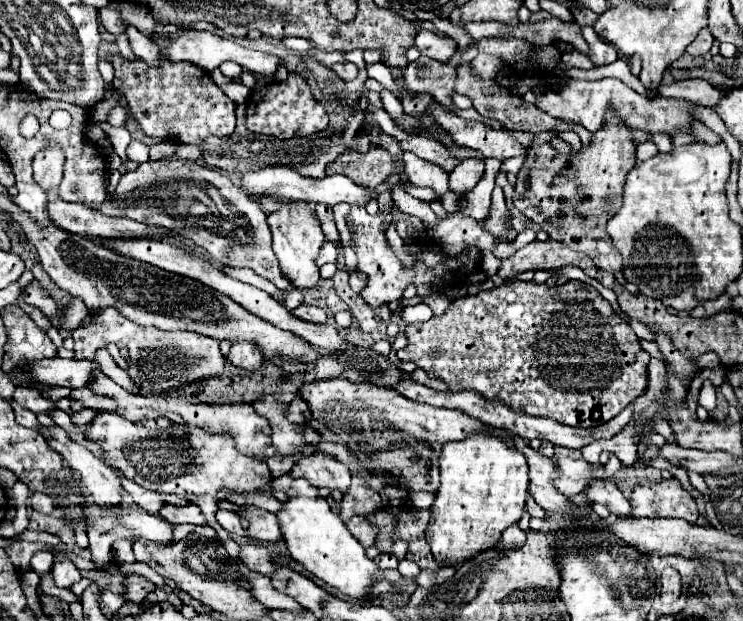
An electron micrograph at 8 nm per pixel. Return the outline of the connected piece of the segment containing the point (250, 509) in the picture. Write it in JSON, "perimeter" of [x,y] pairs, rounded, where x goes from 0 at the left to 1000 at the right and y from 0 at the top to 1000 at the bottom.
{"perimeter":[[[324,815],[316,821],[322,831],[332,834],[335,847],[330,850],[330,860],[341,870],[354,870],[354,873],[373,873],[378,870],[376,844],[370,837],[370,828],[346,818],[346,815]]]}

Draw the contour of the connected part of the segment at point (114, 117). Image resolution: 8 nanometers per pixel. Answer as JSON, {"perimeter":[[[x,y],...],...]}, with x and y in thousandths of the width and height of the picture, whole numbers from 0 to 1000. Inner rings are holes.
{"perimeter":[[[163,164],[149,177],[144,196],[147,196],[149,203],[168,203],[168,196],[171,196],[171,177],[166,174]]]}

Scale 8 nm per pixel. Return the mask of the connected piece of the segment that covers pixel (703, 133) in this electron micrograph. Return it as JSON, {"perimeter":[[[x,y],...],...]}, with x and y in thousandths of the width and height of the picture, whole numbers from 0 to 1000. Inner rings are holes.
{"perimeter":[[[935,193],[931,200],[931,219],[939,225],[956,233],[962,233],[970,227],[968,217],[952,206],[945,196]]]}

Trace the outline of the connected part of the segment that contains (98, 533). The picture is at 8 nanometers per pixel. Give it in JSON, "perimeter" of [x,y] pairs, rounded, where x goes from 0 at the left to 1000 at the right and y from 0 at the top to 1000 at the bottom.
{"perimeter":[[[112,786],[112,799],[117,799],[117,815],[112,818],[114,824],[114,841],[117,841],[117,860],[120,860],[120,886],[125,892],[125,905],[128,908],[147,908],[144,899],[149,895],[149,876],[155,873],[155,866],[171,866],[171,863],[195,863],[198,870],[206,873],[217,873],[217,876],[233,876],[233,847],[227,841],[222,841],[214,831],[206,831],[201,824],[187,821],[184,815],[163,815],[163,818],[149,818],[141,821],[133,818],[131,812],[122,808],[122,795]]]}

